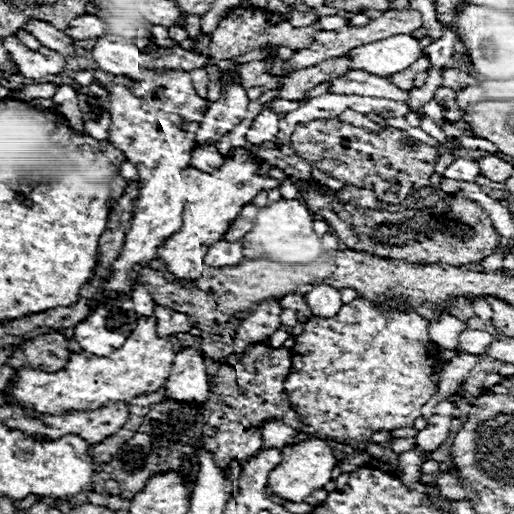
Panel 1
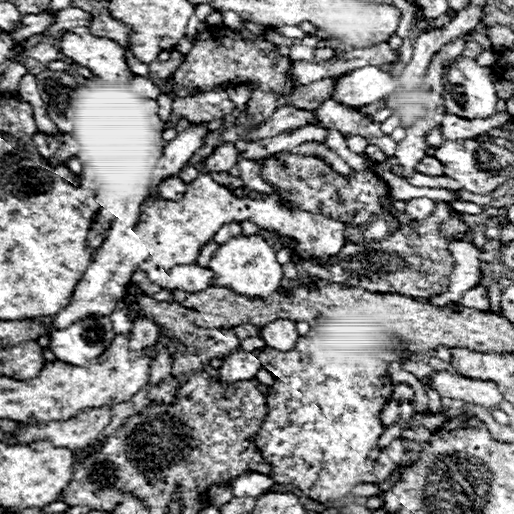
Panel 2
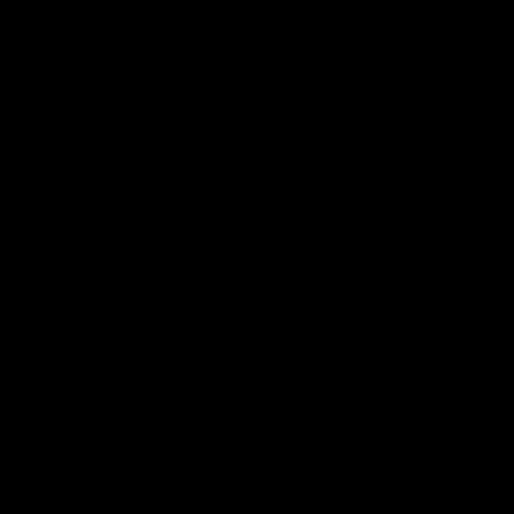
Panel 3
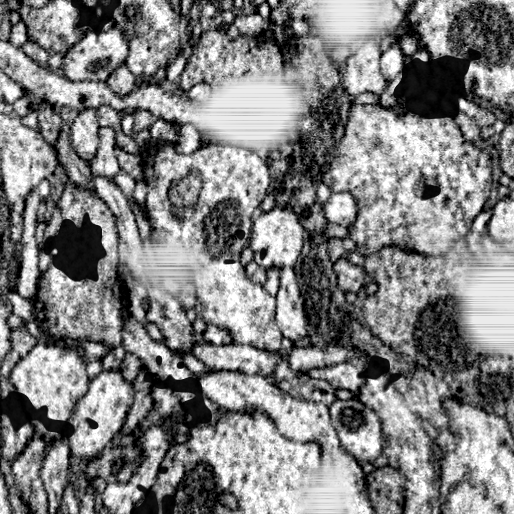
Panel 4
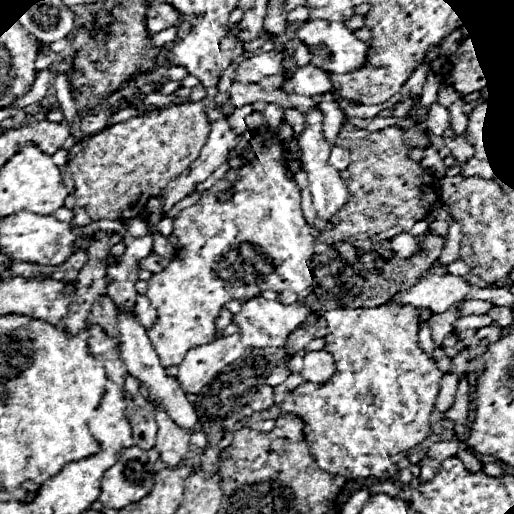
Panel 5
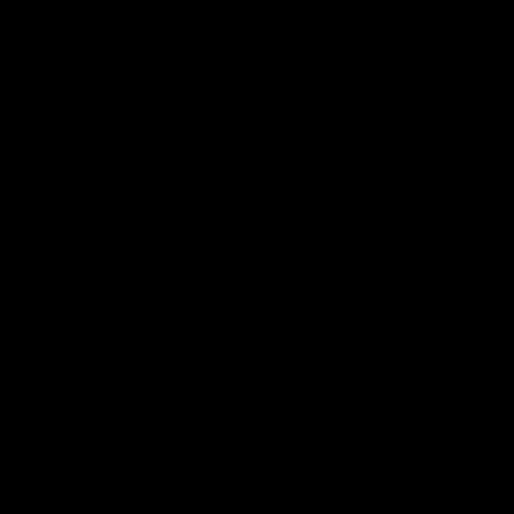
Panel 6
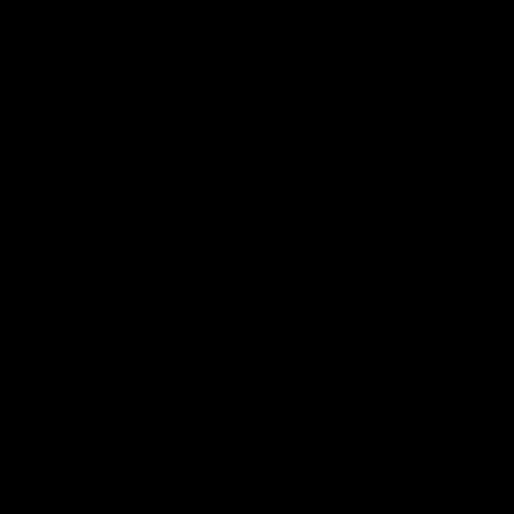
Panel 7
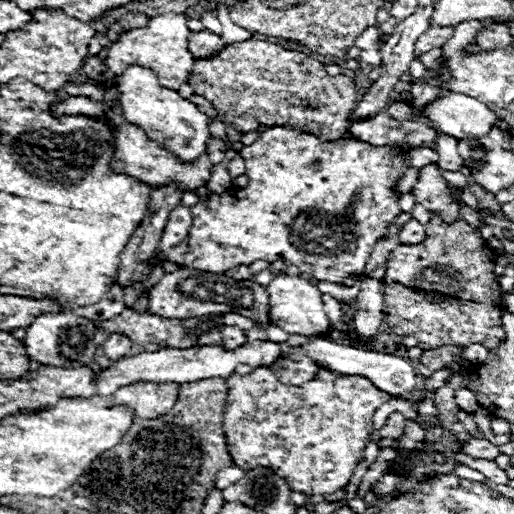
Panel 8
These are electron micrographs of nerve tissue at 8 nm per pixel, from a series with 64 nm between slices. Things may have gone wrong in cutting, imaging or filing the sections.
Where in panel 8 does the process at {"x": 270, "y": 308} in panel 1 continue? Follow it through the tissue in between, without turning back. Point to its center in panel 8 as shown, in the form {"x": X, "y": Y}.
{"x": 234, "y": 336}

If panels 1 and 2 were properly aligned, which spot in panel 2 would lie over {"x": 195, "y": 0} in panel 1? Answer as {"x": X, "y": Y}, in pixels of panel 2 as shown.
{"x": 164, "y": 26}

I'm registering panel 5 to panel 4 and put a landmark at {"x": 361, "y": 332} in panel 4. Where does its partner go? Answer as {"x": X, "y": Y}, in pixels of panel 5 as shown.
{"x": 220, "y": 437}

